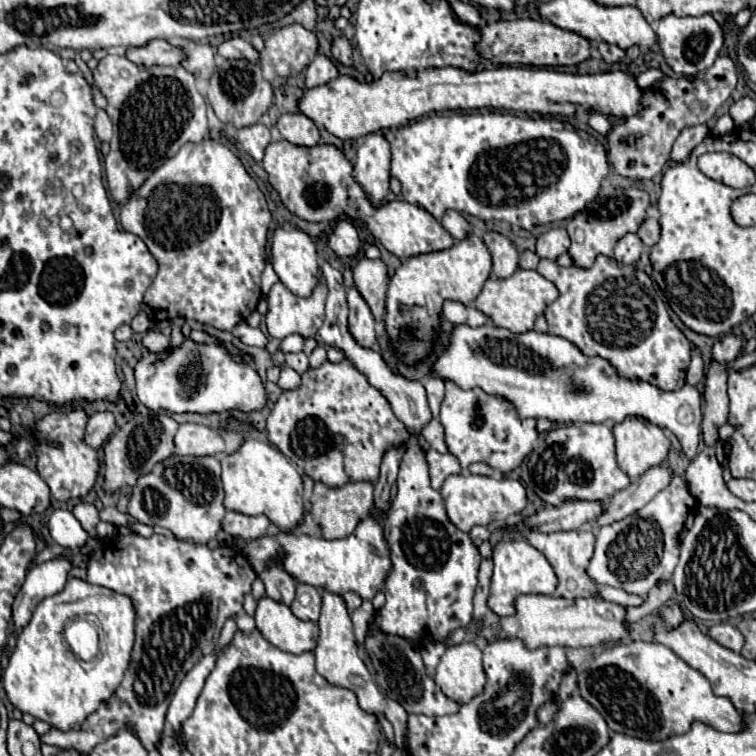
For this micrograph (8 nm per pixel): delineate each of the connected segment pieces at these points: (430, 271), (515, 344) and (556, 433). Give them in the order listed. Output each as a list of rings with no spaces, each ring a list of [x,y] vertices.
[[[469,234],[467,238],[455,242],[447,250],[407,258],[395,270],[387,292],[385,326],[393,350],[401,352],[407,364],[423,360],[431,352],[435,332],[439,330],[441,300],[457,300],[463,304],[471,304],[481,292],[489,274],[491,274],[491,254],[485,242],[475,234]]]
[[[457,324],[451,330],[449,344],[443,348],[439,358],[431,366],[431,376],[439,380],[451,380],[463,390],[469,388],[483,388],[487,394],[501,396],[509,400],[519,418],[547,418],[551,422],[623,422],[625,416],[645,418],[657,426],[665,426],[671,430],[685,456],[693,458],[697,452],[699,430],[701,430],[701,394],[695,386],[685,384],[681,390],[665,392],[657,386],[643,382],[643,380],[627,380],[615,372],[615,368],[599,356],[585,356],[575,344],[561,336],[553,336],[549,332],[527,330],[523,334],[513,334],[505,328],[497,328],[493,324],[485,324],[479,328],[471,328],[465,324]]]
[[[573,424],[573,426],[563,426],[557,430],[549,430],[547,436],[539,442],[537,448],[529,454],[527,462],[529,474],[531,474],[531,484],[529,488],[547,504],[561,506],[567,500],[607,500],[615,492],[623,490],[629,486],[629,476],[617,466],[615,460],[615,440],[613,432],[605,424]]]

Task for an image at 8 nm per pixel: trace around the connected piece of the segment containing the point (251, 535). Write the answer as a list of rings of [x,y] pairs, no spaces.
[[[227,512],[223,518],[223,530],[243,540],[255,540],[269,528],[267,516],[247,516],[241,512]]]

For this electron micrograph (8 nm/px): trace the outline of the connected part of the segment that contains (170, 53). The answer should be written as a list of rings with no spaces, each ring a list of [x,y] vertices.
[[[153,40],[145,48],[129,48],[127,58],[141,66],[179,66],[185,60],[185,54],[179,46],[169,44],[167,40]]]

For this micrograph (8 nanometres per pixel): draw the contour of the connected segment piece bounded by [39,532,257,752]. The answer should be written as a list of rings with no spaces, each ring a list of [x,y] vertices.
[[[133,532],[121,538],[103,540],[89,556],[87,580],[127,594],[135,602],[137,618],[131,662],[113,696],[101,702],[101,706],[85,718],[79,730],[63,732],[51,728],[47,734],[39,736],[41,742],[57,748],[91,752],[101,740],[113,736],[121,724],[133,724],[143,746],[147,750],[157,748],[165,712],[177,686],[199,662],[199,656],[213,652],[225,620],[243,610],[243,598],[251,592],[255,576],[245,554],[231,546],[211,550],[207,544],[173,540],[161,534],[141,538]]]

